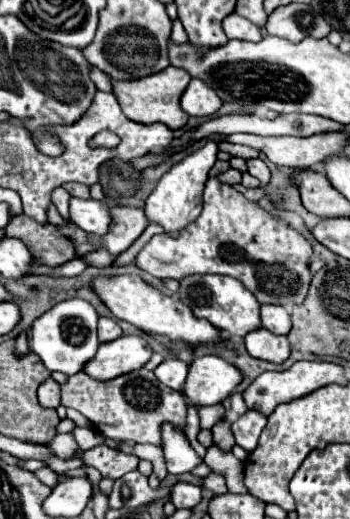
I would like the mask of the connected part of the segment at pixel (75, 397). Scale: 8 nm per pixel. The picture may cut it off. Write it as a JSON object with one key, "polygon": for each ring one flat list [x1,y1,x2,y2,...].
{"polygon":[[139,369,111,381,97,381,87,373,77,373,61,385,61,401,65,407,73,407,85,415,99,435,125,443,133,441,161,445,161,425,173,423,183,429,187,417,185,399,181,393,161,385,149,369]]}

